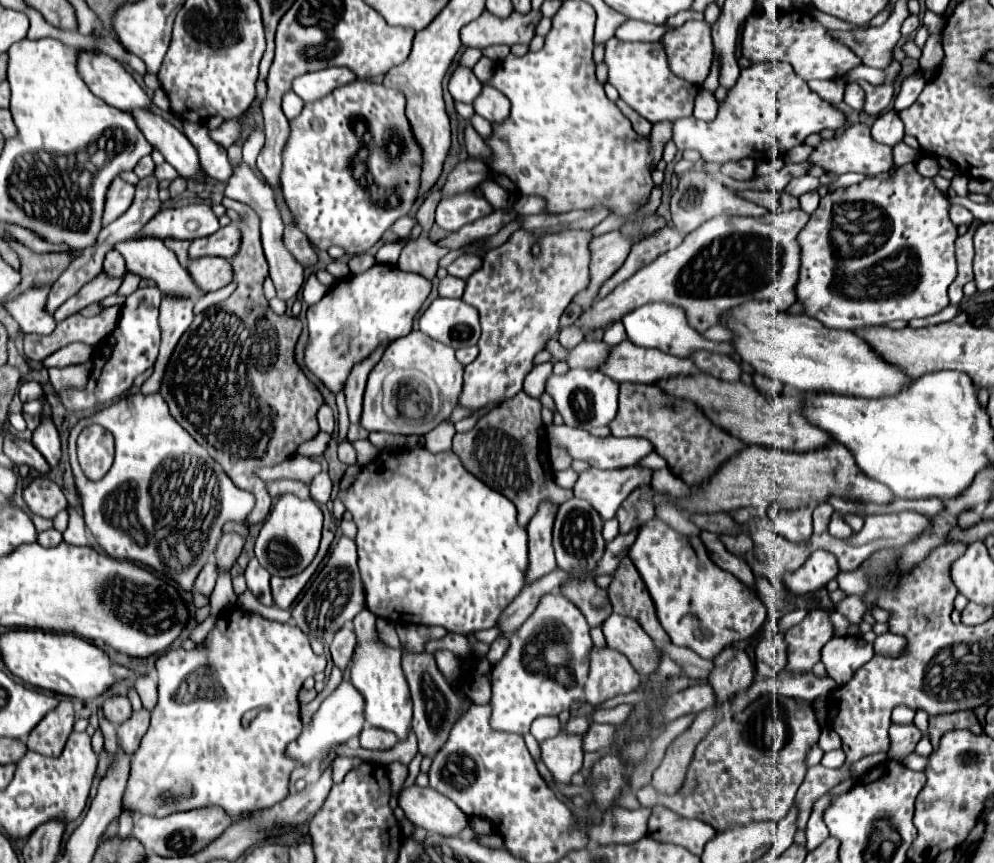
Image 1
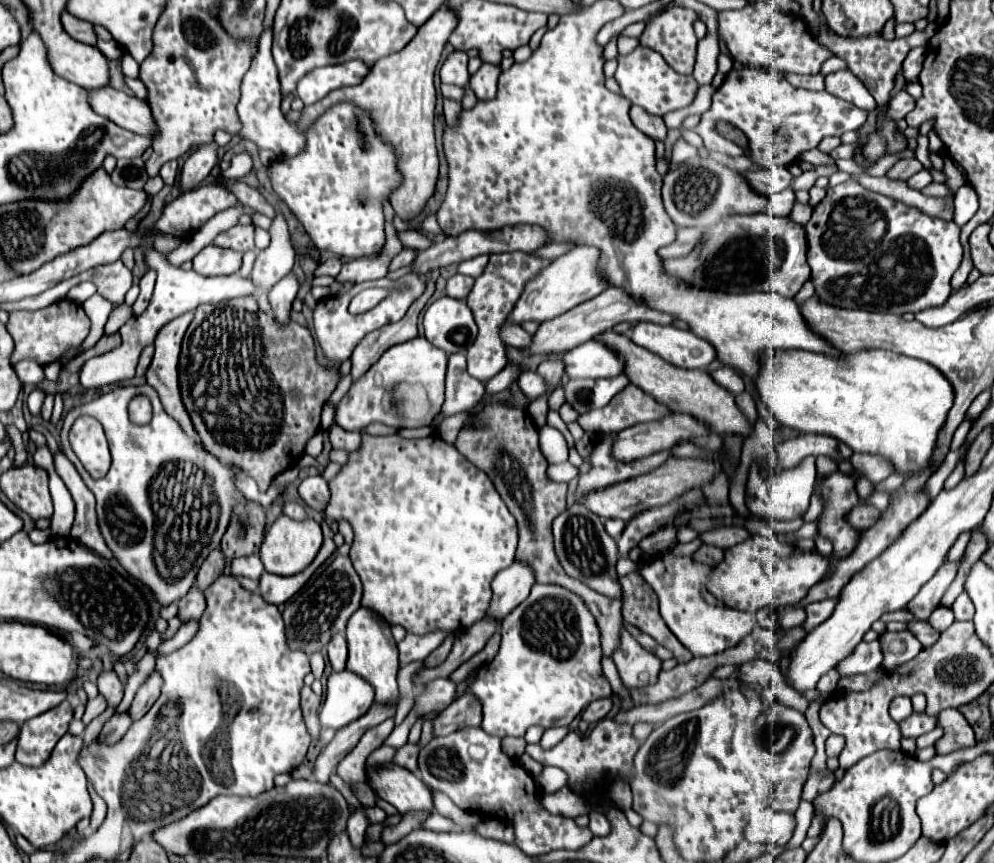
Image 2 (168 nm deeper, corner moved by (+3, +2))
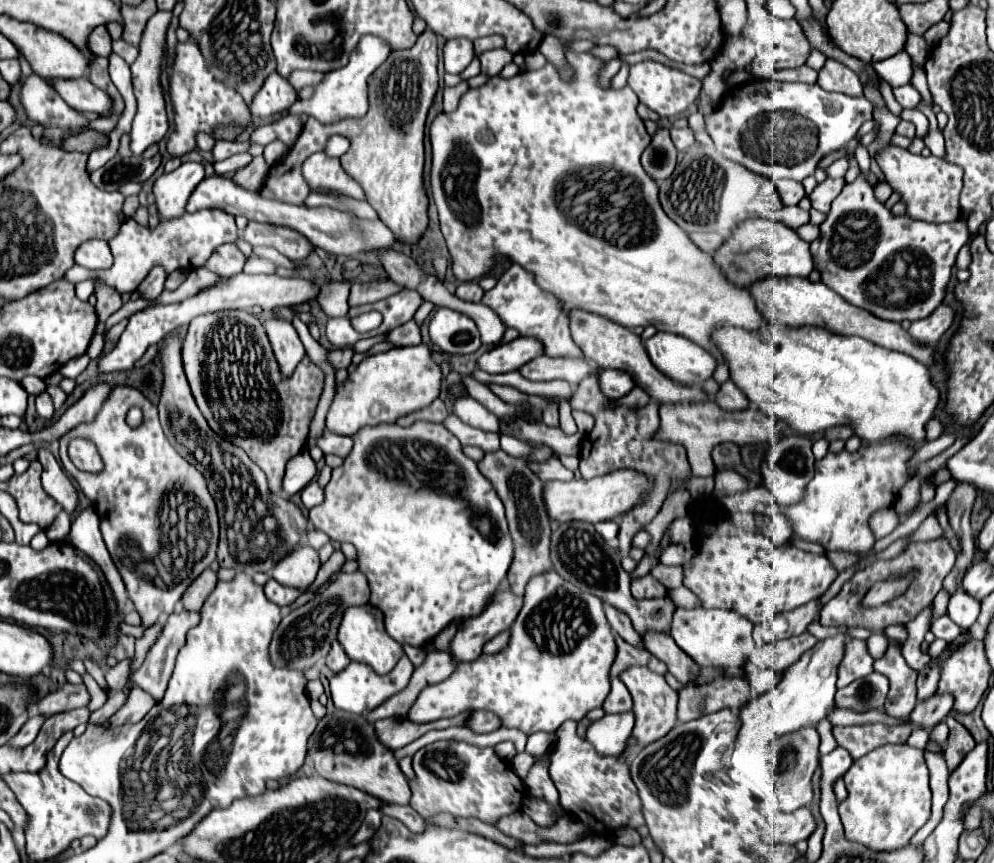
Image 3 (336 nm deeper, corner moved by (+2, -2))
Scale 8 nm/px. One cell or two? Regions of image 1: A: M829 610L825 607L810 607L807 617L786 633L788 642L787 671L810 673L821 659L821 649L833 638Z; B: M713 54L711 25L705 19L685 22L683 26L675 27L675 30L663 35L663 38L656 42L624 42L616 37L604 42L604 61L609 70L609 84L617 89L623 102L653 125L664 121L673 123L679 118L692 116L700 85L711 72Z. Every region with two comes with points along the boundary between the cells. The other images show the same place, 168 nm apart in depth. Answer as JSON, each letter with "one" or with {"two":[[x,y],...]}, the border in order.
{"A":"one","B":{"two":[[660,41],[670,68],[680,77],[699,86]]}}

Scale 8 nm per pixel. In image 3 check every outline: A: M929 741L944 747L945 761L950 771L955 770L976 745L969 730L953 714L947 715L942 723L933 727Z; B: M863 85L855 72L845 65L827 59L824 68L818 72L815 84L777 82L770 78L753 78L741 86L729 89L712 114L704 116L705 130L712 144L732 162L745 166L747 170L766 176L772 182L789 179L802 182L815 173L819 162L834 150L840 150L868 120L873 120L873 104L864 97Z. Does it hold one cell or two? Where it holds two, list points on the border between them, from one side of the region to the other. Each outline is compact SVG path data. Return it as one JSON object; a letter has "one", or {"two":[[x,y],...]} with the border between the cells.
{"A":{"two":[[943,721],[946,723],[948,730],[944,746]]},"B":{"two":[[815,83],[827,91],[831,90],[850,96],[863,97]]}}

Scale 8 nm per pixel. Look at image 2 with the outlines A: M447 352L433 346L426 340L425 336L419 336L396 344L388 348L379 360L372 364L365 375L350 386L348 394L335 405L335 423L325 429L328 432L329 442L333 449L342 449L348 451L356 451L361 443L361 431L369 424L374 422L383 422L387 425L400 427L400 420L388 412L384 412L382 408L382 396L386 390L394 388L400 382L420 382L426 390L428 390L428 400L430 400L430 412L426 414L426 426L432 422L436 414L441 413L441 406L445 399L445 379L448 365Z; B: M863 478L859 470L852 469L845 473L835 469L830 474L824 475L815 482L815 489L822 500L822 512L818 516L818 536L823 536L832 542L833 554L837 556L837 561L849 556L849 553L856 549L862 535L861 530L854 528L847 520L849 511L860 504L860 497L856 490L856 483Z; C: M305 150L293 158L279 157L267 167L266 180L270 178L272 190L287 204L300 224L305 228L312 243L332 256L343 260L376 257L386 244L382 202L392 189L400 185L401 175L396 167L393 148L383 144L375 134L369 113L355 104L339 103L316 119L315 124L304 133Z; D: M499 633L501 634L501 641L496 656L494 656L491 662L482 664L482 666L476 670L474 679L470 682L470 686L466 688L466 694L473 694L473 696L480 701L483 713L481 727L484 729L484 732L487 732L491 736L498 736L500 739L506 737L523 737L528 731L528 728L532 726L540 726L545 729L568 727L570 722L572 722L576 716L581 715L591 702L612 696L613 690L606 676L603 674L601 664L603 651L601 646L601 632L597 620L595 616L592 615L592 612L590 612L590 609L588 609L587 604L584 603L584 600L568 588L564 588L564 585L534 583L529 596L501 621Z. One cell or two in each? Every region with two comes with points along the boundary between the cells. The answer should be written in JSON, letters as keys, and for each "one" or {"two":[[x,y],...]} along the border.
{"A":{"two":[[334,423],[348,431],[360,432]]},"B":"one","C":"one","D":"one"}

